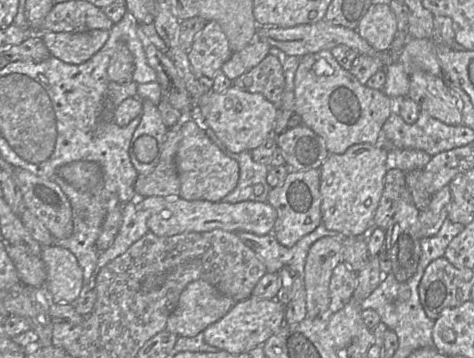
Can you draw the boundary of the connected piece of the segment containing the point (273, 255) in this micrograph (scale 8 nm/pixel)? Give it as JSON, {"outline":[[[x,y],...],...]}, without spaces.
{"outline":[[[322,223],[290,248],[281,245],[273,233],[259,236],[249,232],[237,232],[237,236],[255,252],[268,273],[278,273],[283,267],[289,267],[302,280],[306,258],[312,244],[323,237],[337,236],[336,239],[343,239],[341,234],[328,230]]]}

